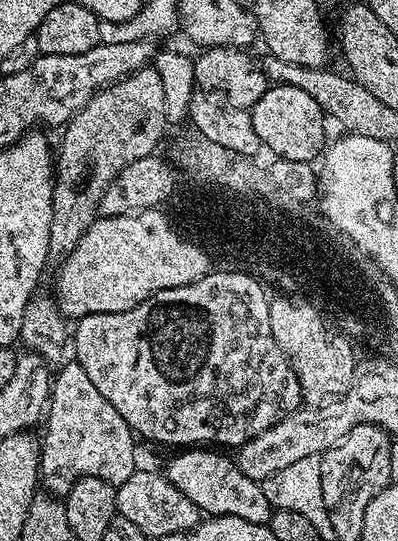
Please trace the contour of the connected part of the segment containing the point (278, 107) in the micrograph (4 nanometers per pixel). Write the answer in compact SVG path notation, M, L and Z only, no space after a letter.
M271 85L265 90L263 97L259 97L259 101L252 107L251 114L255 133L259 133L262 144L266 148L270 147L274 151L272 154L278 159L312 164L327 146L326 114L316 103L315 98L293 85Z

